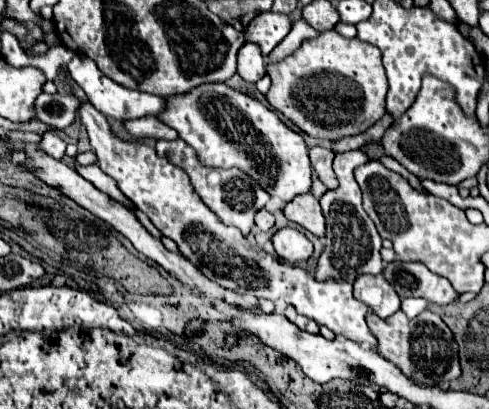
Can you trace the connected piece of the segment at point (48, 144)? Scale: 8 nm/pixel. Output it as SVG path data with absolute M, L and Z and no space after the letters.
M46 132L46 134L42 134L42 140L38 142L38 148L40 150L44 150L48 156L52 156L52 158L62 158L64 156L64 150L66 150L66 142L62 140L62 138L58 138L56 134L50 134L50 132Z

